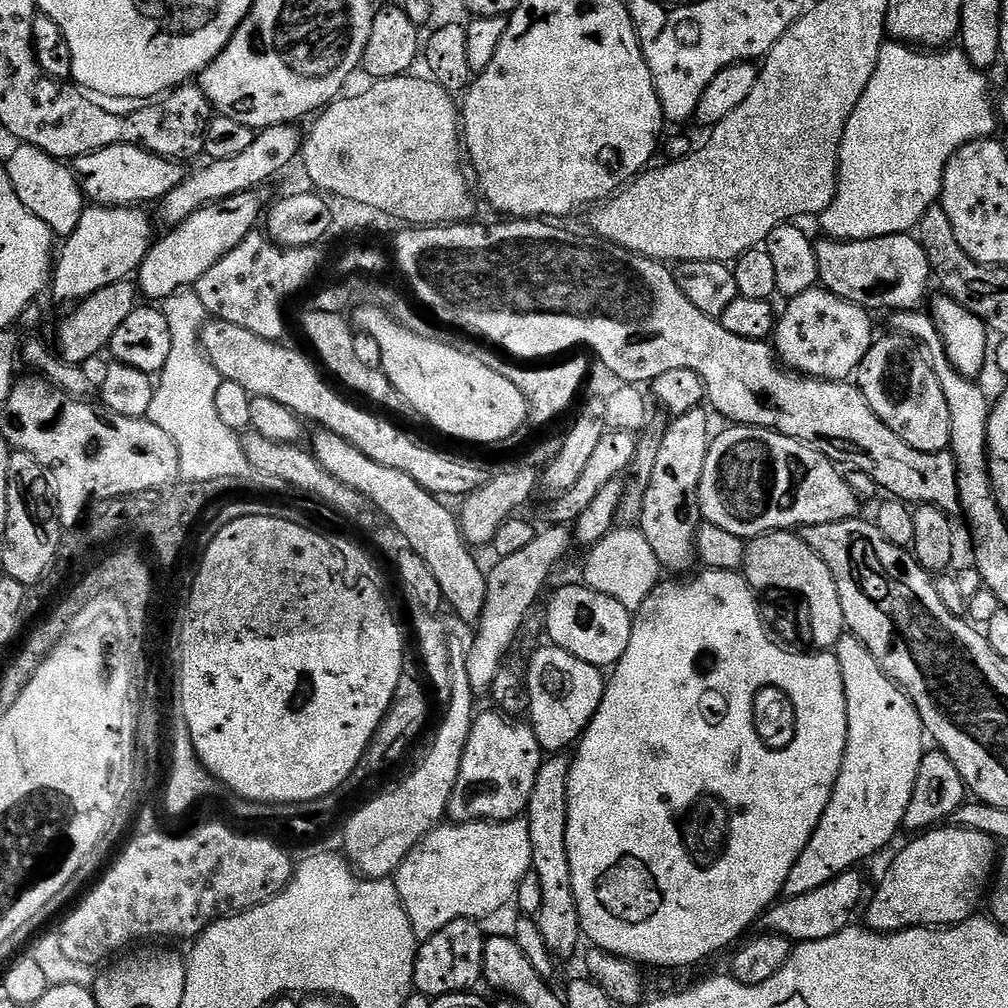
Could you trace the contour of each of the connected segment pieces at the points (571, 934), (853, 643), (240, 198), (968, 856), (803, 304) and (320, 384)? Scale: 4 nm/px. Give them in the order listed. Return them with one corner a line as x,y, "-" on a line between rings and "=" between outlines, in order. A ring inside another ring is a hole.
552,754
545,759
538,770
538,778
534,778
534,791
530,794
526,819
529,824
530,849
532,855
531,871
538,874
538,882
542,882
542,906
534,919
538,930
542,930
542,939
553,957
572,956
582,941
580,919
578,918
578,902
574,898
574,882
570,878
570,854
566,846
566,826
568,825
568,775
572,769
572,761
567,755
=
845,634
835,646
834,654
838,658
838,666
842,670
842,682
846,690
846,706
848,707
848,741
846,742
846,750
844,751
844,761
842,762
842,770
838,774
838,782
834,786
834,794
830,798
830,802
826,806
826,810
822,814
822,822
818,822
818,826
814,830
814,834
808,839
806,850
802,850
802,854
798,858
798,862
794,862
794,866
790,870
790,874
784,883
784,892
787,896
797,896
798,894
810,894
810,890
818,890
818,886
826,886
826,882
830,882
838,874
855,869
859,860
864,860
867,856
875,854
879,848
884,848
896,836
896,831
901,831
904,819
906,818
906,806
910,806
910,794
914,794
914,782
918,778
918,770
920,763
926,751
926,733
924,723
920,720
920,715
915,706
912,705
912,699
884,673
878,666
878,662
874,658
874,654
870,654
870,650
866,650
866,646
860,639
851,634
=
263,191
234,194
234,198
207,204
157,239
136,271
136,284
152,302
163,302
181,290
191,289
223,256
230,254
251,232
257,231
266,212
=
937,826
931,830
925,831
923,834
912,838
912,841
897,854
892,860
892,865
888,868
888,873
880,880
880,885
876,888
876,893
867,901
868,904
868,920
866,920
867,927
871,928
873,932
903,932
905,928
947,928
954,924
961,924
963,920
971,920
973,916
977,915
980,904
980,899
985,899
986,893
990,888
990,881
994,876
994,865
998,860
998,848
991,836
986,834
978,834
978,830
966,830
965,828
958,828
955,826
=
823,286
793,296
785,304
788,305
779,313
774,333
774,347
780,363
801,376
847,381
859,369
872,345
873,313
838,298
=
212,318
200,331
200,345
204,347
214,370
218,370
221,381
238,382
253,397
261,396
273,402
282,402
282,406
299,416
301,421
308,423
309,420
317,424
317,429
338,434
338,438
350,442
354,450
362,450
362,454
378,462
378,466
390,466
390,470
402,470
402,474
410,474
418,486
437,498
463,498
481,488
489,478
489,469
484,469
478,461
467,460
464,456
451,456
428,444
419,444
398,425
339,396
320,377
321,369
315,363
312,365
298,349
287,348
287,343
258,338
258,334
242,330
242,326

